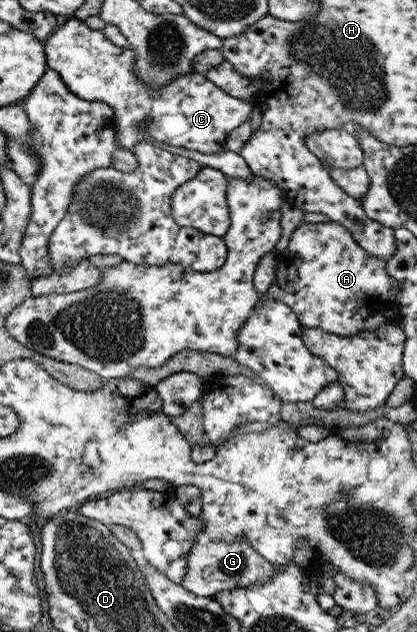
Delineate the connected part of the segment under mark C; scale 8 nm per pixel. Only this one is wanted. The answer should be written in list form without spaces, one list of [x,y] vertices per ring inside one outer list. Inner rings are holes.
[[[66,17],[43,45],[47,68],[54,69],[68,90],[82,100],[103,102],[114,111],[114,128],[117,145],[135,151],[140,141],[153,138],[170,146],[197,150],[202,154],[218,154],[225,150],[228,135],[249,120],[254,101],[234,98],[218,88],[202,73],[192,71],[177,76],[159,89],[147,87],[135,73],[136,56],[132,50],[116,46],[105,37],[103,30],[90,29],[84,20]]]

